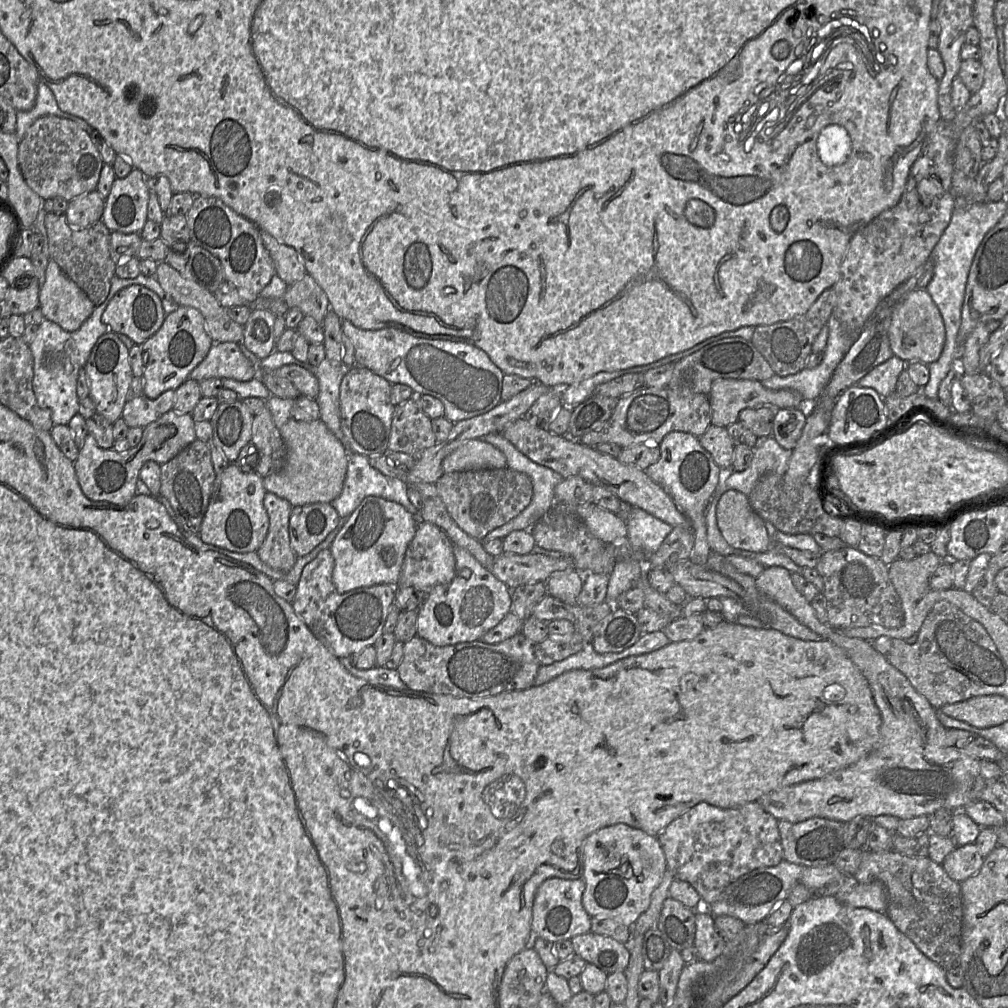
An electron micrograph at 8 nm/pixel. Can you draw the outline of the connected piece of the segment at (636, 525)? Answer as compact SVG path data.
M631 506L626 519L627 539L632 547L647 555L654 553L673 527L639 507Z

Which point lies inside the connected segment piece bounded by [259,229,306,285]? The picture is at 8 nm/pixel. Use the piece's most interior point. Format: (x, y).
(289, 266)

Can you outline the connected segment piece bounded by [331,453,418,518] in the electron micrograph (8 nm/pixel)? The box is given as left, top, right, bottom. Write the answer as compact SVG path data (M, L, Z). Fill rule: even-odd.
M350 453L343 489L331 504L341 518L347 518L369 496L395 501L418 517L405 480L388 477L371 466L367 456Z

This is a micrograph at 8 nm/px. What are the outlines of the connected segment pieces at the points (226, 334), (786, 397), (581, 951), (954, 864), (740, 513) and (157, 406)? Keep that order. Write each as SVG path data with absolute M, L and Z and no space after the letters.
M157 262L155 279L159 282L165 293L178 304L197 309L203 316L209 336L214 343L234 342L239 346L243 339L243 326L234 322L227 315L226 308L220 305L214 294L198 285L193 280L185 278L166 262Z
M717 379L708 394L711 406L711 424L728 427L738 421L740 411L745 408L771 406L773 408L801 408L804 403L799 393L789 390L771 390L765 388L761 382L748 379Z
M589 931L570 940L577 955L607 974L624 972L629 964L630 953L626 945L609 936Z
M975 843L957 846L941 864L948 876L958 883L962 883L977 873L984 857L979 852Z
M736 490L726 491L716 507L718 529L725 541L733 548L749 552L765 552L771 547L765 522L753 511L748 498Z
M133 377L126 396L121 418L126 425L144 428L161 415L173 409L175 390L166 390L150 399L143 392L142 377Z

